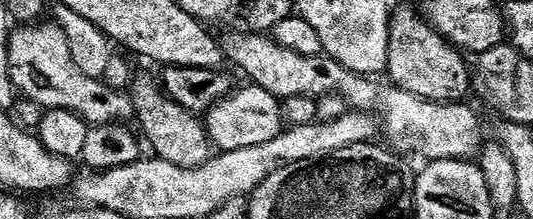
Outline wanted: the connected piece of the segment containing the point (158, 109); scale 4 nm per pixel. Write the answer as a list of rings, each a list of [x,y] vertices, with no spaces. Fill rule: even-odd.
[[[137,74],[129,86],[128,94],[136,113],[136,121],[140,125],[147,141],[154,149],[153,154],[180,168],[198,168],[211,158],[212,149],[207,130],[200,125],[195,114],[186,113],[180,105],[174,103],[162,92],[161,86],[153,79]]]

